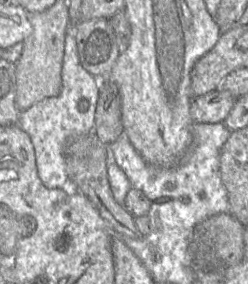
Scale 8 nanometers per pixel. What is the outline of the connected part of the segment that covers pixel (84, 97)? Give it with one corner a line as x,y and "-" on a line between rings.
70,19
65,36
61,76
60,94
55,97
47,97
22,111
17,123
31,139
39,178
47,188
51,189
63,188
68,179
63,154
66,141
70,137
93,132
100,91
100,79
88,73
79,61
76,40
71,33

